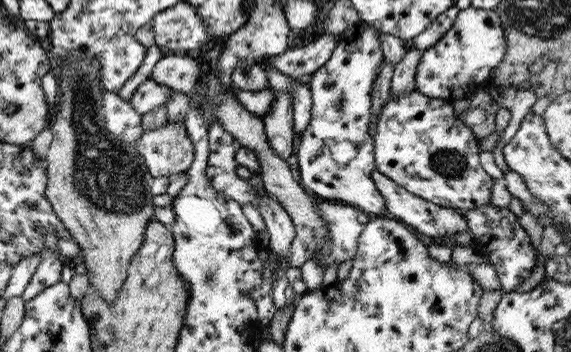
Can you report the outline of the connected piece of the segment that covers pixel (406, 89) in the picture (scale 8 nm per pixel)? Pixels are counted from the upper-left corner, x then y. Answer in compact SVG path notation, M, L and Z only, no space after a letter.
M407 44L404 54L393 66L390 81L391 96L400 96L400 94L408 94L414 91L414 75L421 56L422 51L419 48L413 48Z

